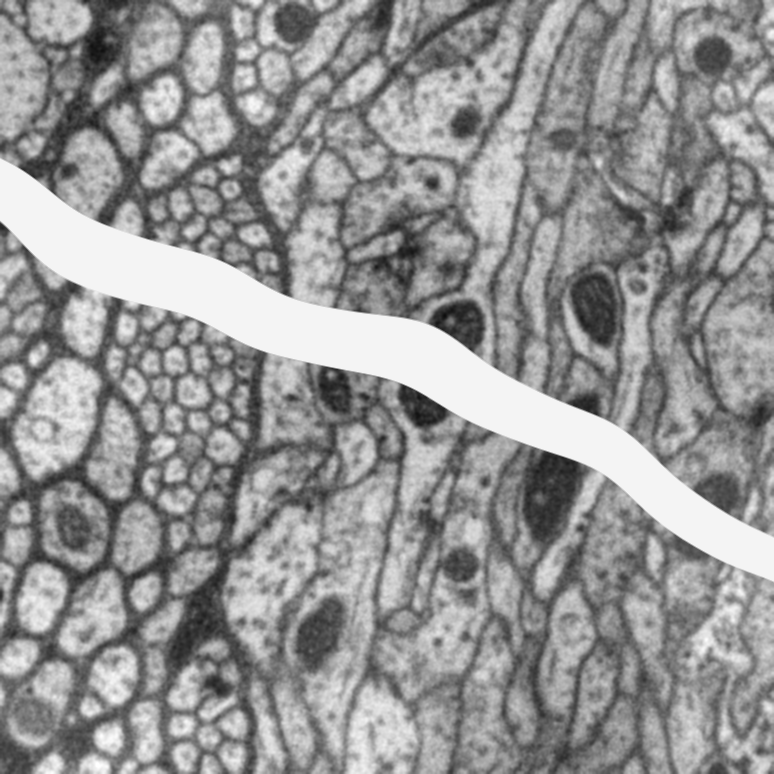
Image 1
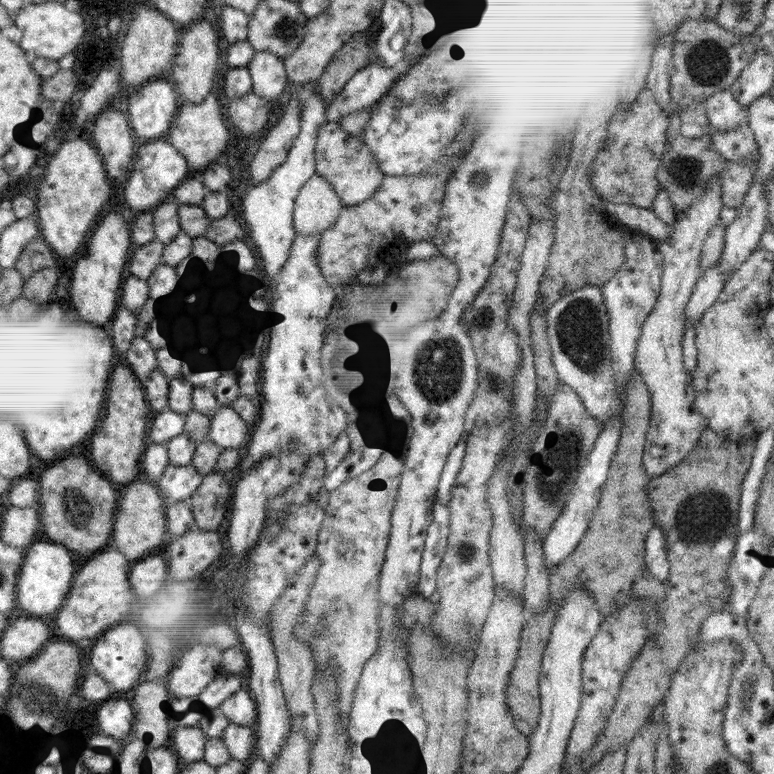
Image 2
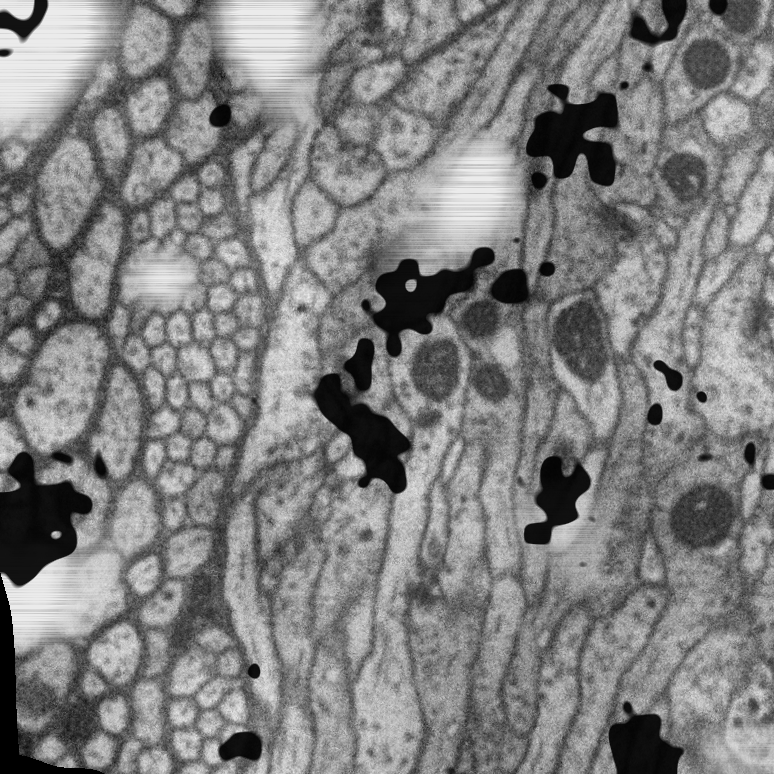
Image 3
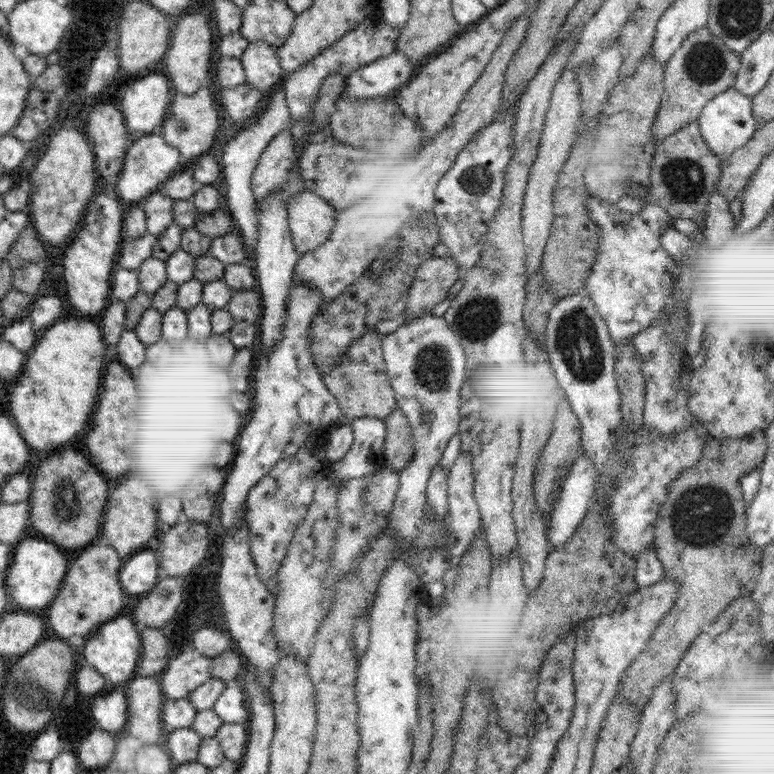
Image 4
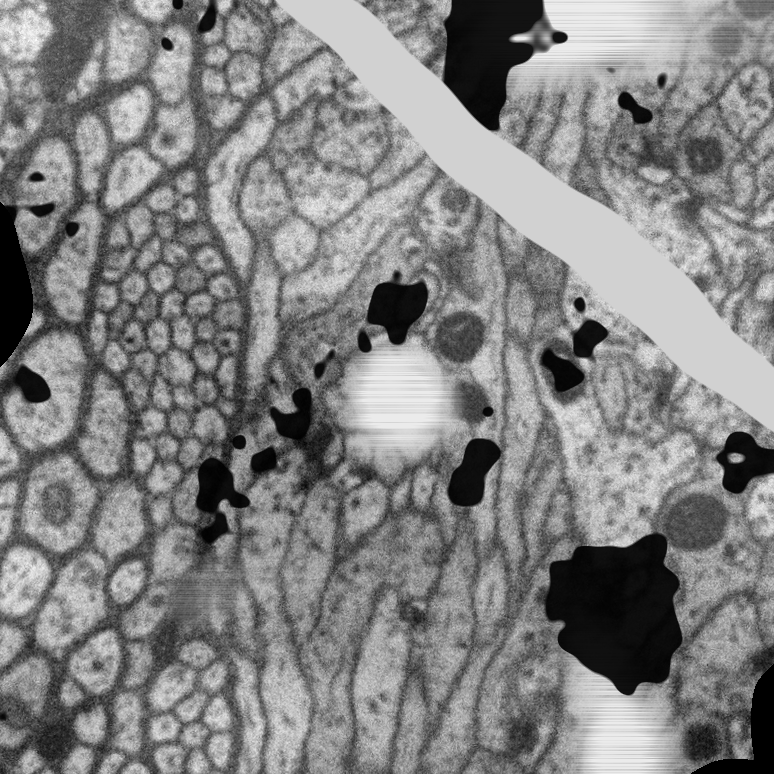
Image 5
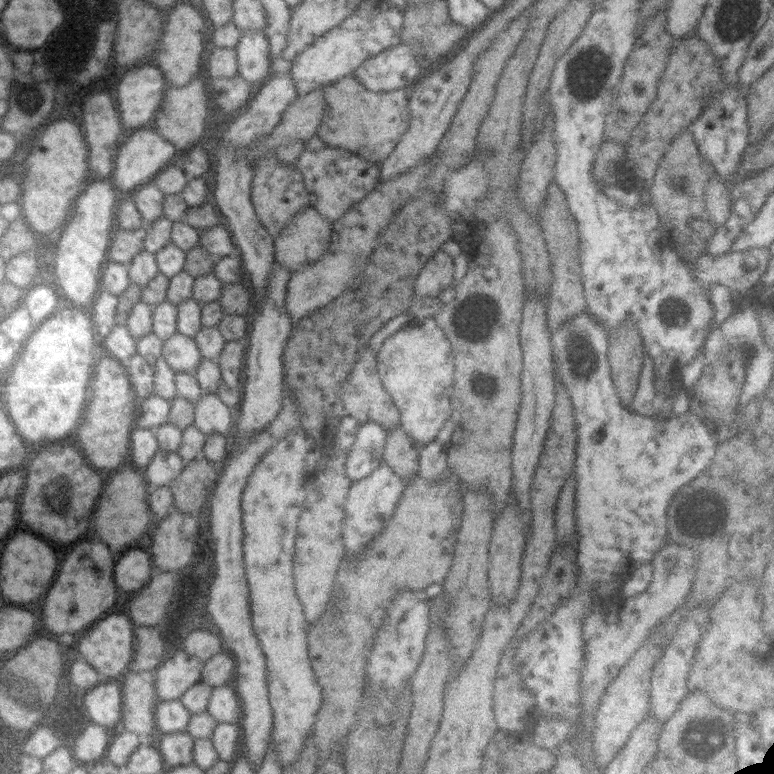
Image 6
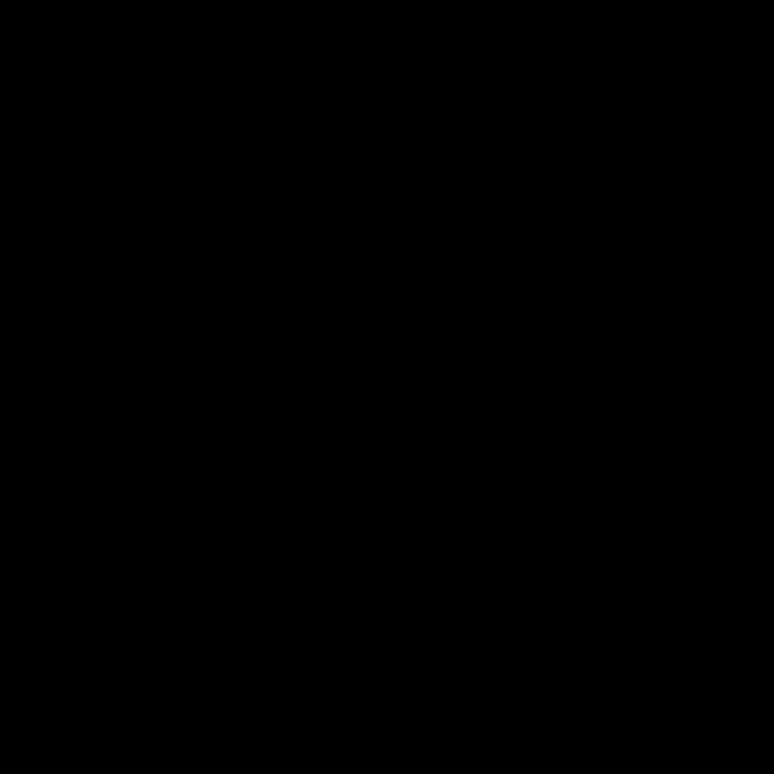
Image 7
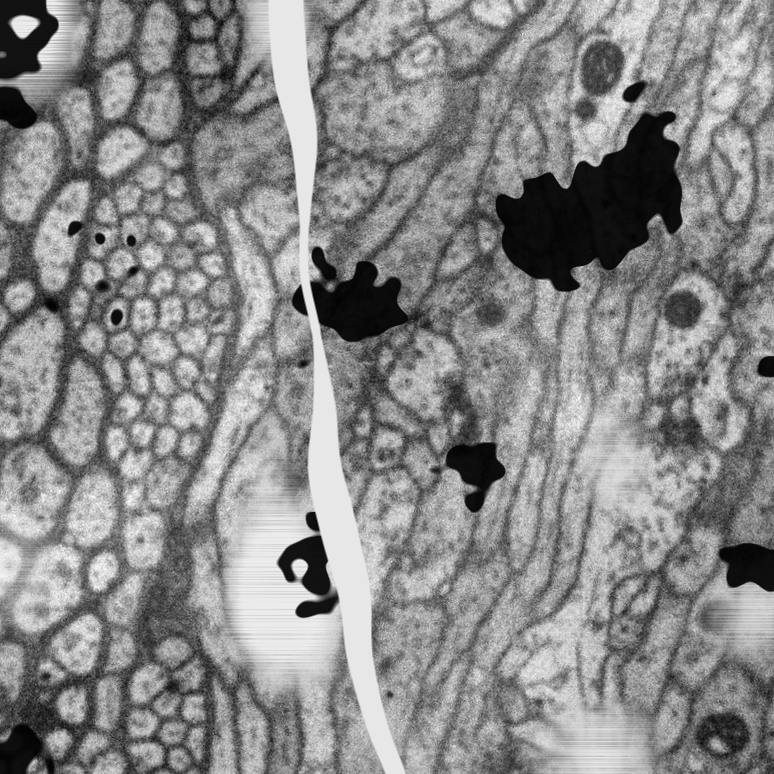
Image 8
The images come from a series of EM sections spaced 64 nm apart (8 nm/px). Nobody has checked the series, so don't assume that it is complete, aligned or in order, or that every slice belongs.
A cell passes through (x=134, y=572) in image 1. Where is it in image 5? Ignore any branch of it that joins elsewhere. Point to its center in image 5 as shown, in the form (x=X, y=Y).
(x=121, y=524)

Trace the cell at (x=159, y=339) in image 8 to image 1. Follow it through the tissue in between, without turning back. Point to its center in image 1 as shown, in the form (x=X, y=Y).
(x=194, y=393)

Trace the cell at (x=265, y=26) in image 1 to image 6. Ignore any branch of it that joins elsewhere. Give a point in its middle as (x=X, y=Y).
(x=249, y=16)

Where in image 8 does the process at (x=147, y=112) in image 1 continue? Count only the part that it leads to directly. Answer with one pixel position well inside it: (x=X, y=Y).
(x=117, y=91)

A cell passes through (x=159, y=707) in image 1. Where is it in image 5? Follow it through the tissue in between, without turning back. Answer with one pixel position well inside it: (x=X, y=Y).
(x=128, y=713)

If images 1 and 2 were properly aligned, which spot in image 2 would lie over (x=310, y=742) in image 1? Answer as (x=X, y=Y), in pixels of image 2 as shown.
(x=317, y=728)

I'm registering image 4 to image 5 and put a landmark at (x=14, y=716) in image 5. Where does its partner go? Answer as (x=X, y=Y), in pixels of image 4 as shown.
(x=30, y=698)

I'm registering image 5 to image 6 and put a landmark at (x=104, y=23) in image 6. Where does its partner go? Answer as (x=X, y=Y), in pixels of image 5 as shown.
(x=92, y=36)

